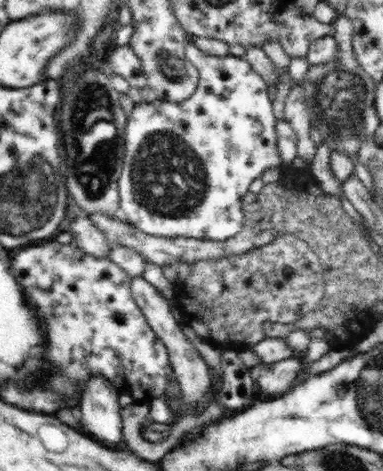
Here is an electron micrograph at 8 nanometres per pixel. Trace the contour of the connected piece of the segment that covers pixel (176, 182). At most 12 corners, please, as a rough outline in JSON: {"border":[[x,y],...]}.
{"border":[[193,43],[180,103],[128,115],[118,180],[139,232],[233,238],[284,167],[268,84]]}

